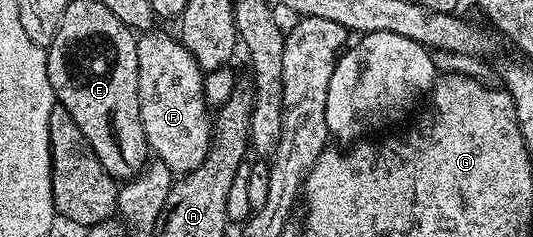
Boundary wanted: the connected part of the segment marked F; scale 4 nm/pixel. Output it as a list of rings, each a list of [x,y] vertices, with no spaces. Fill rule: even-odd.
[[[159,28],[143,33],[138,40],[138,91],[140,92],[140,120],[144,124],[144,136],[149,153],[163,162],[178,176],[185,176],[204,160],[210,151],[212,137],[212,110],[208,105],[204,71],[188,48],[177,37],[165,34]]]

